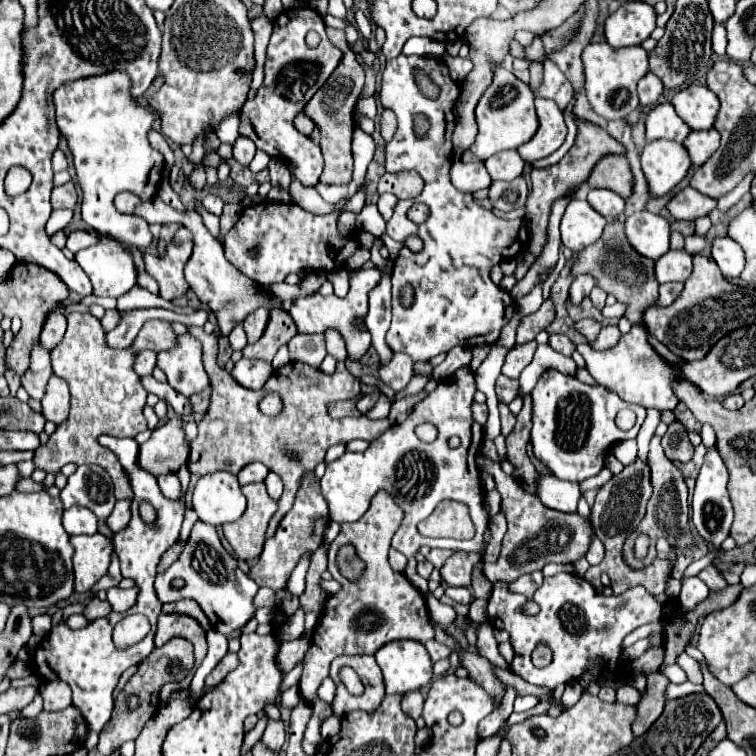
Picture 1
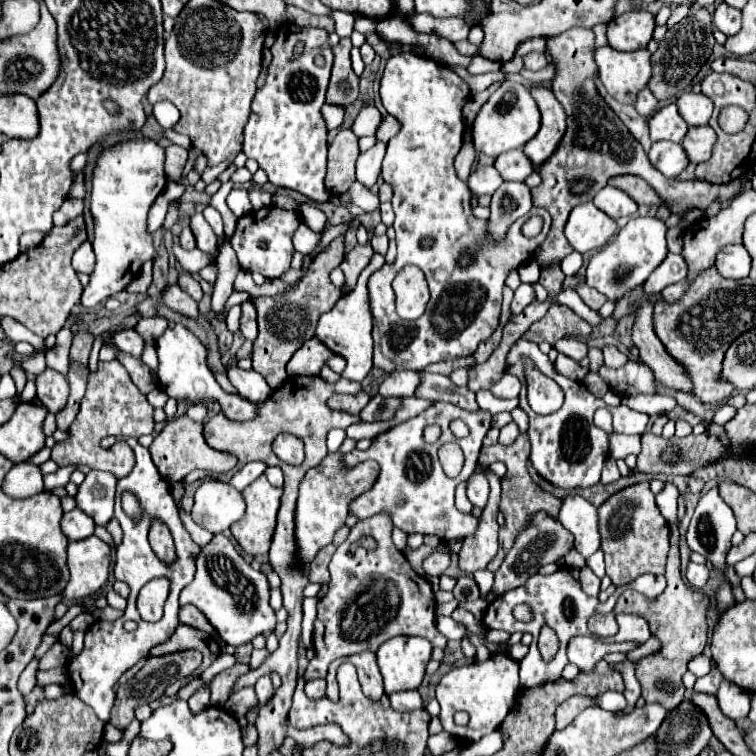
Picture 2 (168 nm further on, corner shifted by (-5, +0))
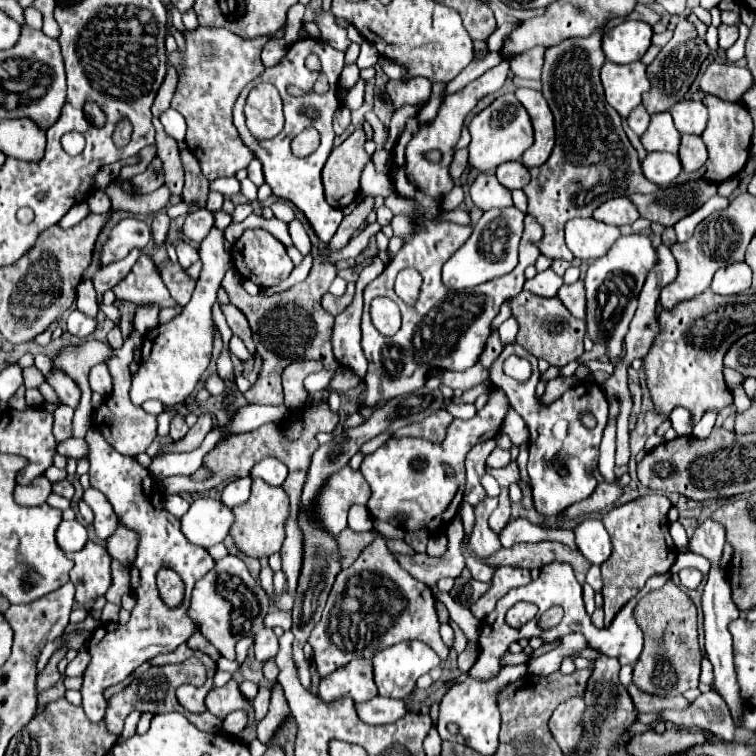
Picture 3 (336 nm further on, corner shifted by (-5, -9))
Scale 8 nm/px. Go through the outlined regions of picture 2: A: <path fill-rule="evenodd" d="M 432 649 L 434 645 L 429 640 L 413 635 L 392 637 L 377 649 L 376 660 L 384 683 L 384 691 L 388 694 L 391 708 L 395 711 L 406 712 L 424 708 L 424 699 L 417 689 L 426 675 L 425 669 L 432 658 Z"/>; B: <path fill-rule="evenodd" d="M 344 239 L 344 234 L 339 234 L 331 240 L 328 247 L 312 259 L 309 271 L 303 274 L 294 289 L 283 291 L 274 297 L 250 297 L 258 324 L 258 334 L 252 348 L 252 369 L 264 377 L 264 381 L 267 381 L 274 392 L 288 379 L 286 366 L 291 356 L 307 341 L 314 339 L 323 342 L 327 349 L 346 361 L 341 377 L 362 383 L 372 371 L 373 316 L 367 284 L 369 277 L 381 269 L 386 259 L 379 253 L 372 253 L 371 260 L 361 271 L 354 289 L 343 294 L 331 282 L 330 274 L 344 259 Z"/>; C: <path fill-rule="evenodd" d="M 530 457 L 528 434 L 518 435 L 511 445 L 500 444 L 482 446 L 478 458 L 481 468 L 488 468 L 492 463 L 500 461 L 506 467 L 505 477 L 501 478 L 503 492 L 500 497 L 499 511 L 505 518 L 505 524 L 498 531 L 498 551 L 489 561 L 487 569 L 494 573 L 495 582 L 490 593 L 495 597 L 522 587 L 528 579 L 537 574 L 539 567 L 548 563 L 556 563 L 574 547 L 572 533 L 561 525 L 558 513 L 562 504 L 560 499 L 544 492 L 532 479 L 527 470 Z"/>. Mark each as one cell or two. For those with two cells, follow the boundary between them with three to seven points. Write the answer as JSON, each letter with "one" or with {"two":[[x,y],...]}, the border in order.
{"A":{"two":[[416,690],[399,690],[388,694]]},"B":{"two":[[344,294],[318,319],[315,328],[315,338]]},"C":{"two":[[557,520],[542,512],[534,515],[514,538],[512,546],[504,555],[494,573]]}}

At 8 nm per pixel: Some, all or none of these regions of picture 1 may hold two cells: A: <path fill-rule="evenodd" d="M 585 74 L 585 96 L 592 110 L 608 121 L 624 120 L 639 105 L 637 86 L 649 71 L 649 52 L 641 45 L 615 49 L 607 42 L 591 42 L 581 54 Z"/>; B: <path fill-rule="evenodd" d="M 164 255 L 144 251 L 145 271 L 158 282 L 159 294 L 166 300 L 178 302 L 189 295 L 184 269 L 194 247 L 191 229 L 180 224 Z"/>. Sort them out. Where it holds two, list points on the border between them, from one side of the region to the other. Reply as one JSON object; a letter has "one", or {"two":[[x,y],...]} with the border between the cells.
{"A":"one","B":"one"}

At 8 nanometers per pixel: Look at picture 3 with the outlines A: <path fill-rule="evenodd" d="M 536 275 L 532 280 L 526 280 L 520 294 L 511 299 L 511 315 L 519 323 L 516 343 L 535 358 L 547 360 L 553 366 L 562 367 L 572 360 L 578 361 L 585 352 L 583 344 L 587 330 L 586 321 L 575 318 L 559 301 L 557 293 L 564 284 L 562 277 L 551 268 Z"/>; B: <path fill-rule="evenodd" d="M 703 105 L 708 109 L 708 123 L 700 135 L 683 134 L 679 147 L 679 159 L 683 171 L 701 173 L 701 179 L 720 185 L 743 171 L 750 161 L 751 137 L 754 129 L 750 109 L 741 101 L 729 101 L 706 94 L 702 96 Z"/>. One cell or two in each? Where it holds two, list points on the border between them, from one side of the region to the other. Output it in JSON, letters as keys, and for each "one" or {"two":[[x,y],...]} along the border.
{"A":{"two":[[522,291],[531,291],[543,297],[556,297]]},"B":{"two":[[700,135],[701,141],[706,148],[707,156],[698,171]]}}

